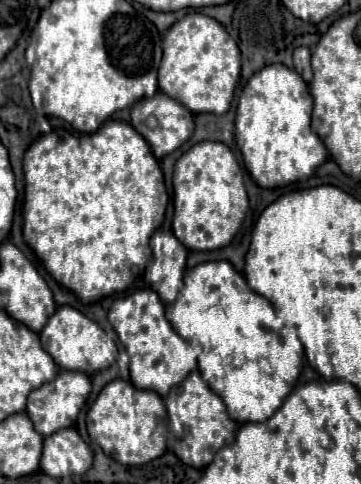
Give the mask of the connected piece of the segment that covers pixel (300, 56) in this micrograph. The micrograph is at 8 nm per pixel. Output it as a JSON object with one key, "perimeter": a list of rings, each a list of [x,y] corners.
{"perimeter":[[[296,48],[294,50],[294,70],[298,70],[298,74],[302,74],[302,78],[304,78],[306,84],[312,80],[310,50],[308,48]]]}

